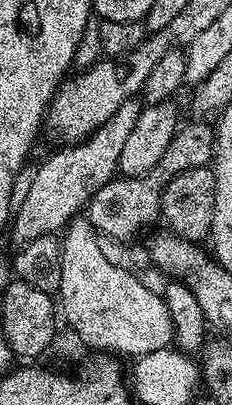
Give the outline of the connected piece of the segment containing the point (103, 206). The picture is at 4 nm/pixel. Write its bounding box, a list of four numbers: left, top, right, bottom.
[86,120,216,242]

